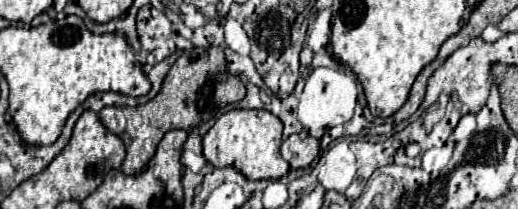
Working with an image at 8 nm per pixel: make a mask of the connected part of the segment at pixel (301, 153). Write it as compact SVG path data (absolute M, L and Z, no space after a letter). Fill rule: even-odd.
M290 136L282 142L282 158L290 164L290 168L306 168L320 154L320 138L314 136Z

